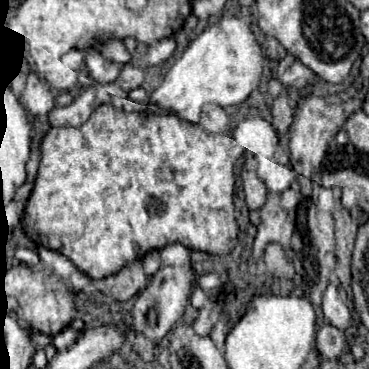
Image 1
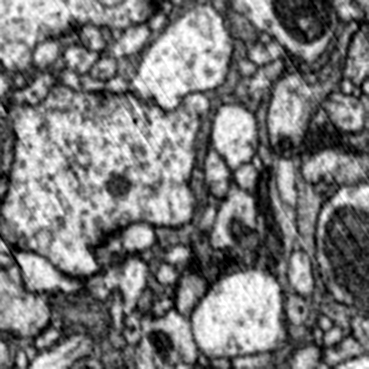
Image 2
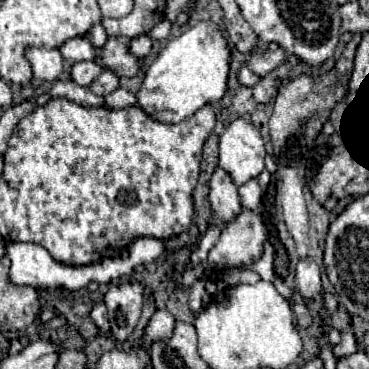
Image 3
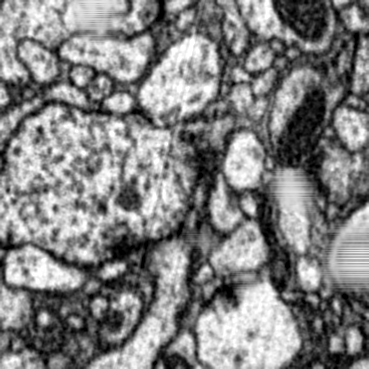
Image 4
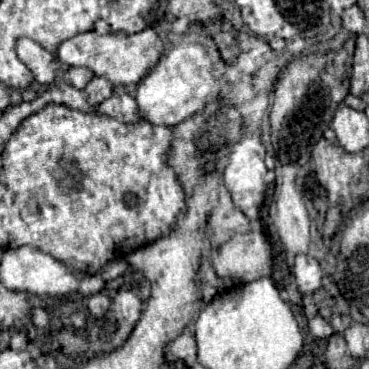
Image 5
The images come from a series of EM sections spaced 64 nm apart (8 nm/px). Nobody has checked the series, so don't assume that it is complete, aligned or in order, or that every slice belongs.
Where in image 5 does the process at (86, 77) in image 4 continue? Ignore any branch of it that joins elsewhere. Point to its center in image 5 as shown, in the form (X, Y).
(77, 78)

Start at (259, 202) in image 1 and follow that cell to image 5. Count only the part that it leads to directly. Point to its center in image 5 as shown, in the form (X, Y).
(225, 222)

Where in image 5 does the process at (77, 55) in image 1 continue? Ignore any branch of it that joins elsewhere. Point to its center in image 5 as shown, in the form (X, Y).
(43, 66)

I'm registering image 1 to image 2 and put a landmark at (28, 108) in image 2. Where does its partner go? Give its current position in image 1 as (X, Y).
(70, 127)

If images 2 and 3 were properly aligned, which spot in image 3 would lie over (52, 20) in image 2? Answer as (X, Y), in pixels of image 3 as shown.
(59, 30)

